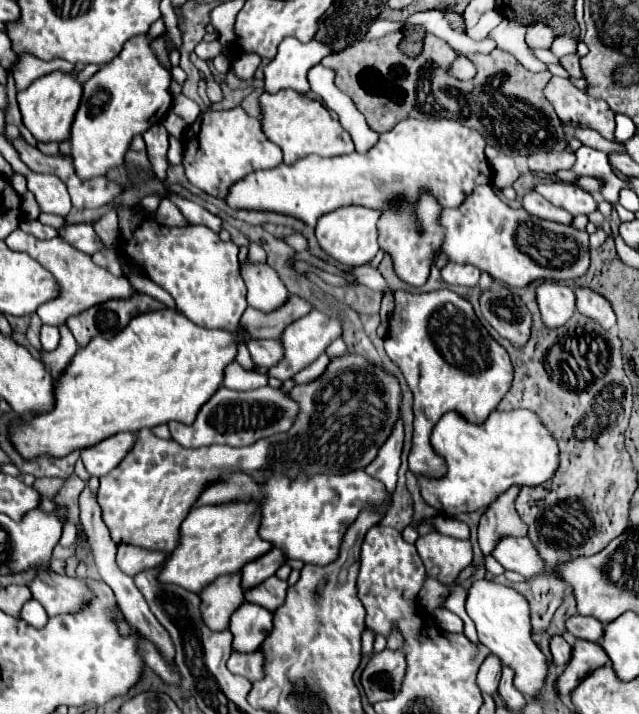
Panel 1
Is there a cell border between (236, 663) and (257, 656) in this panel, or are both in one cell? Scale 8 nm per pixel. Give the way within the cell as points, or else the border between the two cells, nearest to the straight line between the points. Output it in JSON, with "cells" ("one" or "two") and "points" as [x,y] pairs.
{"cells":"one","points":[[246,656]]}

